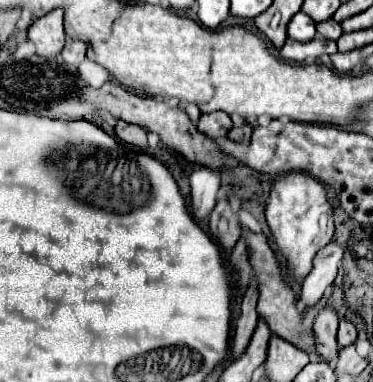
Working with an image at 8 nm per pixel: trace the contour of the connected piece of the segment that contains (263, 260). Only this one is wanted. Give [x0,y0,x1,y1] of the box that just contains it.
[244,232,316,354]

